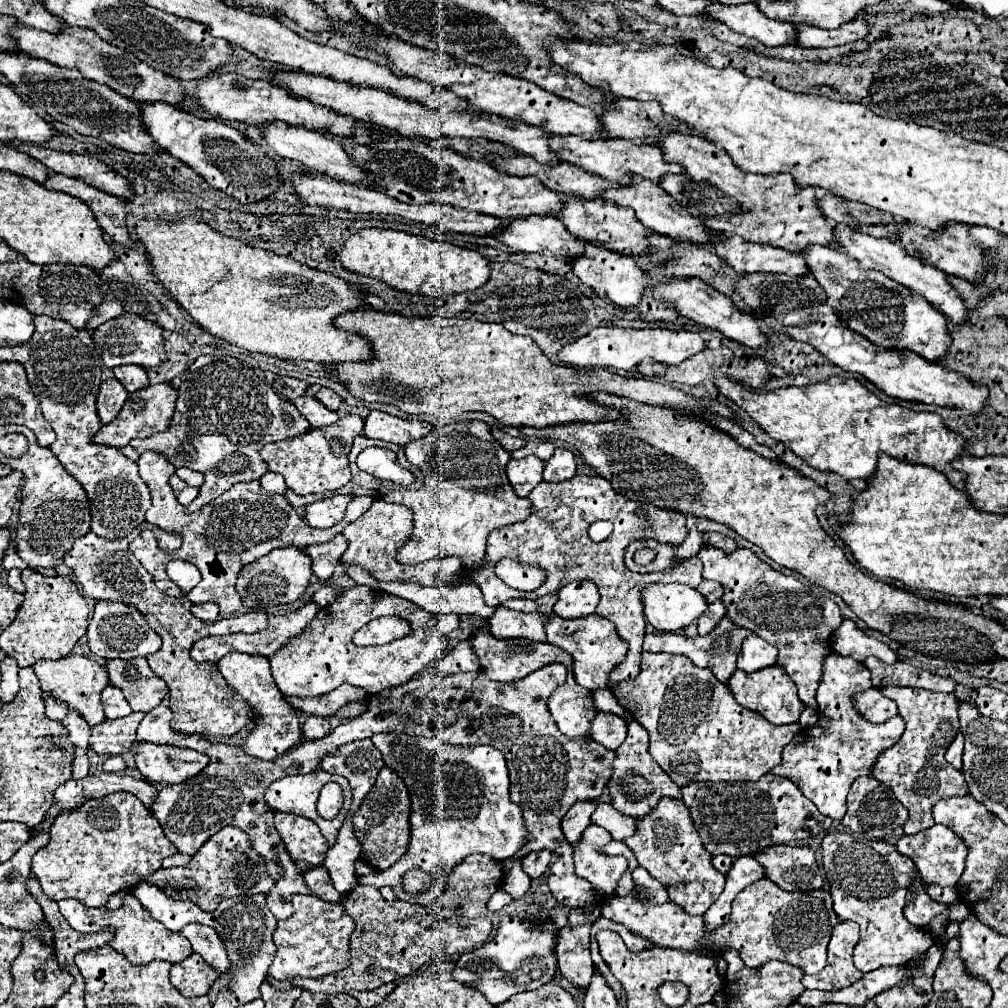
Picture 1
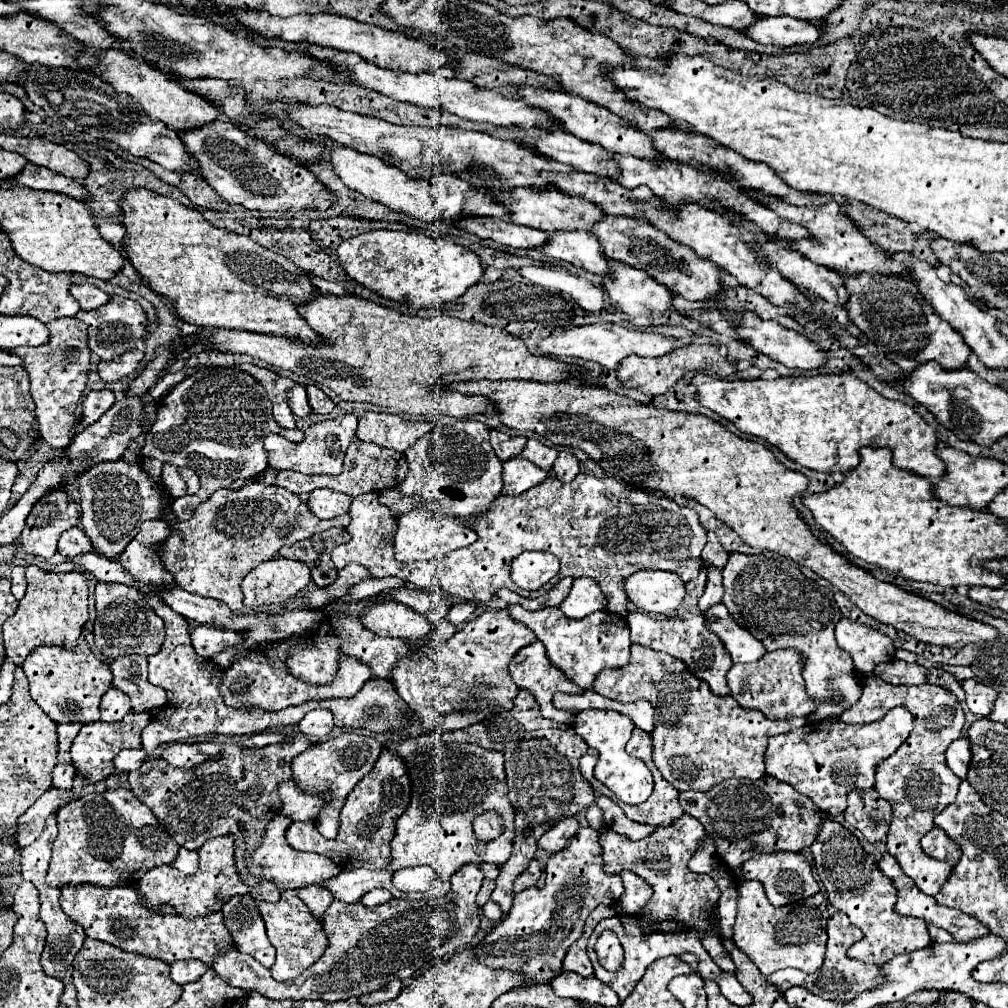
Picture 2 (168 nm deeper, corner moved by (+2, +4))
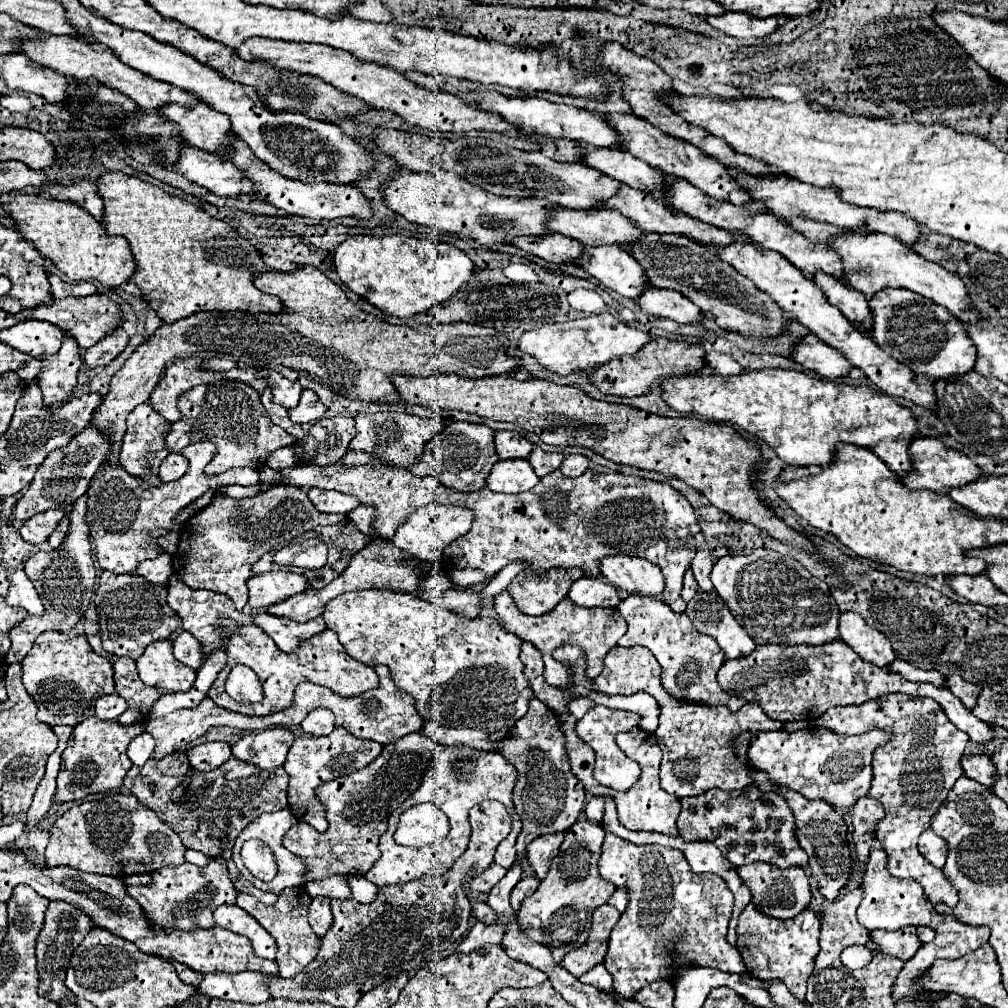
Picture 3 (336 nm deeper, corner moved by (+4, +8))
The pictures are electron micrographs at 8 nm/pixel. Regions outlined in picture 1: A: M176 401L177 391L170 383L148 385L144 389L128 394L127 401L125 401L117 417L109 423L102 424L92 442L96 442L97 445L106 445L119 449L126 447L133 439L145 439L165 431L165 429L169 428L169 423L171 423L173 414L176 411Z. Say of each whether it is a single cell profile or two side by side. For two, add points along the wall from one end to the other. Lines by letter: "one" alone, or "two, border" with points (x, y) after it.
A: one

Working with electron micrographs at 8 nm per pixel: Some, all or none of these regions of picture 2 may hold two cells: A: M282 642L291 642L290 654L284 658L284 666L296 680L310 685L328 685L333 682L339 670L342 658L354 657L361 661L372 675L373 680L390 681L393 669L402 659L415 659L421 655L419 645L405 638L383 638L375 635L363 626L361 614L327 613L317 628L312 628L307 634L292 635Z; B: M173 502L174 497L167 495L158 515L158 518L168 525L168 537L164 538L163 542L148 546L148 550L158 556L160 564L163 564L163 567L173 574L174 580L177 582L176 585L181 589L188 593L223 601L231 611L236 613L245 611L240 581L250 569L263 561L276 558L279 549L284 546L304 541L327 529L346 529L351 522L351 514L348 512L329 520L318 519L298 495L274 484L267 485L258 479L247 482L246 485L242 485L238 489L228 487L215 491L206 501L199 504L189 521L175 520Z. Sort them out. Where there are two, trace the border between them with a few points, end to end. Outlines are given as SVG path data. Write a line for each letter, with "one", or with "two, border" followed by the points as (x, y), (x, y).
A: one
B: one

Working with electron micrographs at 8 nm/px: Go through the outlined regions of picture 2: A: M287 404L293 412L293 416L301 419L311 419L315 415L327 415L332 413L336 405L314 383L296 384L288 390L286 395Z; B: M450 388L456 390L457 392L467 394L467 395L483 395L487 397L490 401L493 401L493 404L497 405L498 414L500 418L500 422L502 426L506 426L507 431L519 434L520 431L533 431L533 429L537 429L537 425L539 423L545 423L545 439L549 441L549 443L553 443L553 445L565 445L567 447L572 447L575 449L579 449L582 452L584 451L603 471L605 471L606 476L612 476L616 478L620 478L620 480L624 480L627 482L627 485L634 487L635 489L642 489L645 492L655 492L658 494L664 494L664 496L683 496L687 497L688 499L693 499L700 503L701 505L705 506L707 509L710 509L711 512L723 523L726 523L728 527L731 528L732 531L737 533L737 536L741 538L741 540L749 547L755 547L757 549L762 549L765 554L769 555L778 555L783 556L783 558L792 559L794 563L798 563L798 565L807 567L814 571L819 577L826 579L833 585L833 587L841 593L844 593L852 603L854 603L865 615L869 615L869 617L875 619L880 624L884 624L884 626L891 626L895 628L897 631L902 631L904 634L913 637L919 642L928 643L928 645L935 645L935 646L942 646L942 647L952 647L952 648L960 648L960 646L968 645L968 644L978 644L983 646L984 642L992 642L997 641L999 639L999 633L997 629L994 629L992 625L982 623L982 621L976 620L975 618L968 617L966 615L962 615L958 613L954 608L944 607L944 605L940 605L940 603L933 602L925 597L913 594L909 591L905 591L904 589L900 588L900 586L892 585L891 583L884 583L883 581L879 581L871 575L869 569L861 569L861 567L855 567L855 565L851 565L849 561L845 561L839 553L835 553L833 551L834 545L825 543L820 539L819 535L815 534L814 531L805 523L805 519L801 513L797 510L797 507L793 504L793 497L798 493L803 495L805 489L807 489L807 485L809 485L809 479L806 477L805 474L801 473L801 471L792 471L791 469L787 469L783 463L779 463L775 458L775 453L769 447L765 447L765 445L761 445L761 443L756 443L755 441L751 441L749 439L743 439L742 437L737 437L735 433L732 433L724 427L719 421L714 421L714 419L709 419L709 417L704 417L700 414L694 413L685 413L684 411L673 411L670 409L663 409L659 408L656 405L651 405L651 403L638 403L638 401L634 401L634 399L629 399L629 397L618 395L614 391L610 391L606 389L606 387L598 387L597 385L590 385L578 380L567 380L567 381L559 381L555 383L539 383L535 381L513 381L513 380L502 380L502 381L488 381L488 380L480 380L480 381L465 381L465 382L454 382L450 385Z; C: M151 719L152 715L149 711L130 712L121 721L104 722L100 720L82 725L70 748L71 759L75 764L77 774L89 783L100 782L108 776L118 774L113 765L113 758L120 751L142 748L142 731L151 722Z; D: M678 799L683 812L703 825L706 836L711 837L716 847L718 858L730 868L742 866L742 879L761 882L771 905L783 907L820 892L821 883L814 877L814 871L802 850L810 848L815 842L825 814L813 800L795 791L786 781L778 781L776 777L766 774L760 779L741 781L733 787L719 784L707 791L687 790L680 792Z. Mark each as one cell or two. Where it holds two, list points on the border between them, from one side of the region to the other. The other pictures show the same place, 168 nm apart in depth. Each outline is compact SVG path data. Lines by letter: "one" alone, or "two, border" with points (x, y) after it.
A: two, border (305, 386), (306, 397), (314, 415)
B: one
C: one
D: two, border (801, 852), (791, 850), (758, 852), (750, 856), (742, 865)

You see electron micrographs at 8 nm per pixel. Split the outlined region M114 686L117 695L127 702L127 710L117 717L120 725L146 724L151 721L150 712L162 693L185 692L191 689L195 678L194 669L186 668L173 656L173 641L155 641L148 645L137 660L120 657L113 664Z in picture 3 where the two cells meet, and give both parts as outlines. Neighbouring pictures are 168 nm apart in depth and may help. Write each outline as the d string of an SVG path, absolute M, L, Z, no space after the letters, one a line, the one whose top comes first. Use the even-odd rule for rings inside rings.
M171 640L155 641L148 645L136 660L136 665L141 681L162 693L185 692L191 689L197 678L194 669L186 668L175 659Z
M120 657L113 667L115 692L127 702L127 710L116 721L120 725L146 724L151 721L151 708L162 692L141 681L136 660Z

